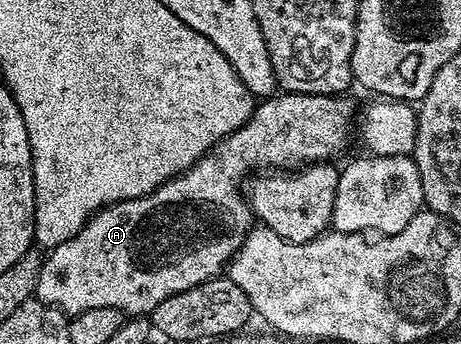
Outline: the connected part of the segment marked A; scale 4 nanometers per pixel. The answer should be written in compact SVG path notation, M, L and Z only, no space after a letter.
M294 91L288 93L274 93L269 96L267 99L262 99L260 102L254 106L253 116L247 120L245 124L243 124L239 130L233 131L229 134L229 136L220 143L217 144L216 148L209 152L208 155L205 155L201 160L195 164L194 167L189 167L185 170L182 175L177 175L173 179L168 179L168 181L163 184L161 187L156 187L156 189L150 193L150 195L144 195L143 197L139 197L138 199L124 199L121 203L113 203L109 207L103 207L100 211L97 212L93 218L87 221L87 225L83 229L79 229L79 233L75 233L75 237L71 237L71 241L63 241L63 245L59 245L58 247L52 248L44 256L41 272L39 273L39 285L37 286L36 298L40 299L42 303L45 304L46 307L57 307L59 310L64 311L66 315L72 317L78 315L79 313L83 313L87 309L107 309L108 307L114 307L115 309L119 309L122 311L127 317L145 317L148 316L155 309L155 305L159 305L159 301L167 301L167 297L171 297L175 293L183 293L187 289L191 289L195 285L199 285L203 281L207 281L208 279L212 279L214 277L220 276L222 272L226 270L229 266L230 259L236 255L237 250L243 246L245 243L245 238L249 236L249 232L253 230L255 226L255 216L252 211L249 209L249 205L246 199L246 196L243 194L243 184L246 182L245 175L252 176L254 173L260 172L262 169L300 169L311 163L323 163L326 161L336 160L336 155L341 155L345 151L345 146L349 143L349 134L354 134L355 131L355 115L353 119L353 103L346 97L344 94L340 95L300 95L299 93L295 93Z

